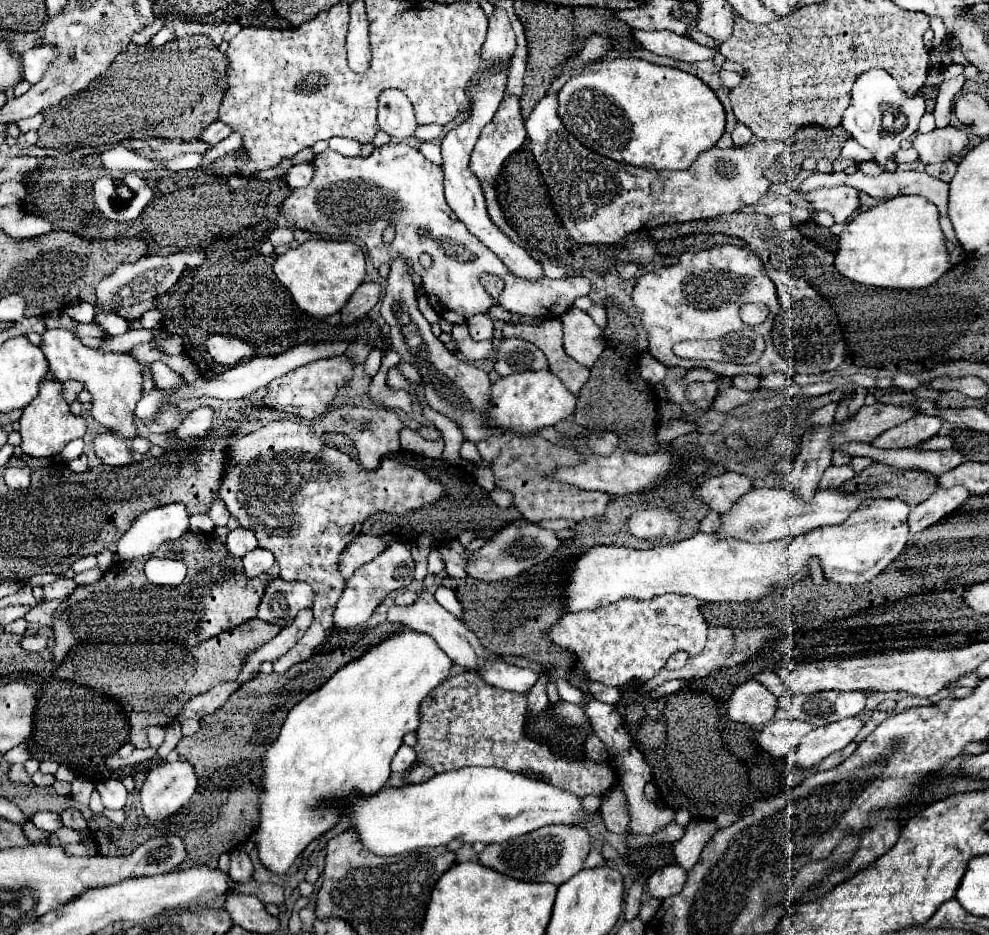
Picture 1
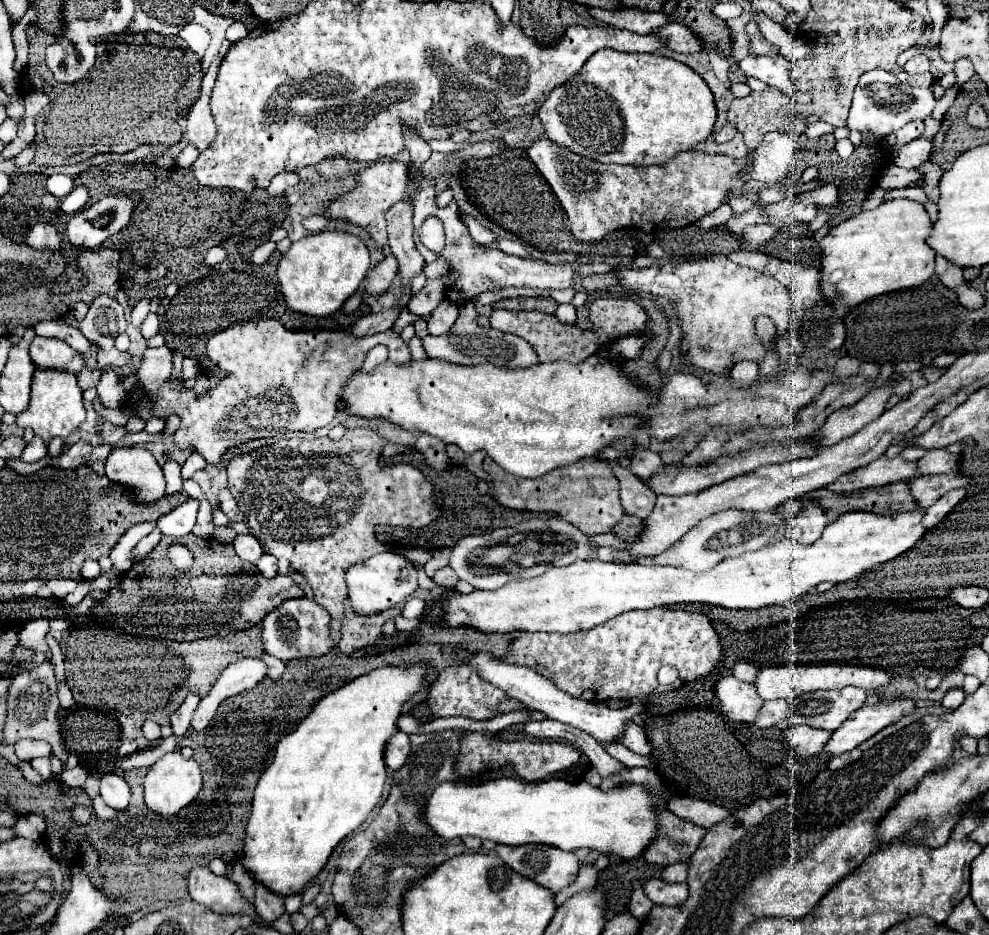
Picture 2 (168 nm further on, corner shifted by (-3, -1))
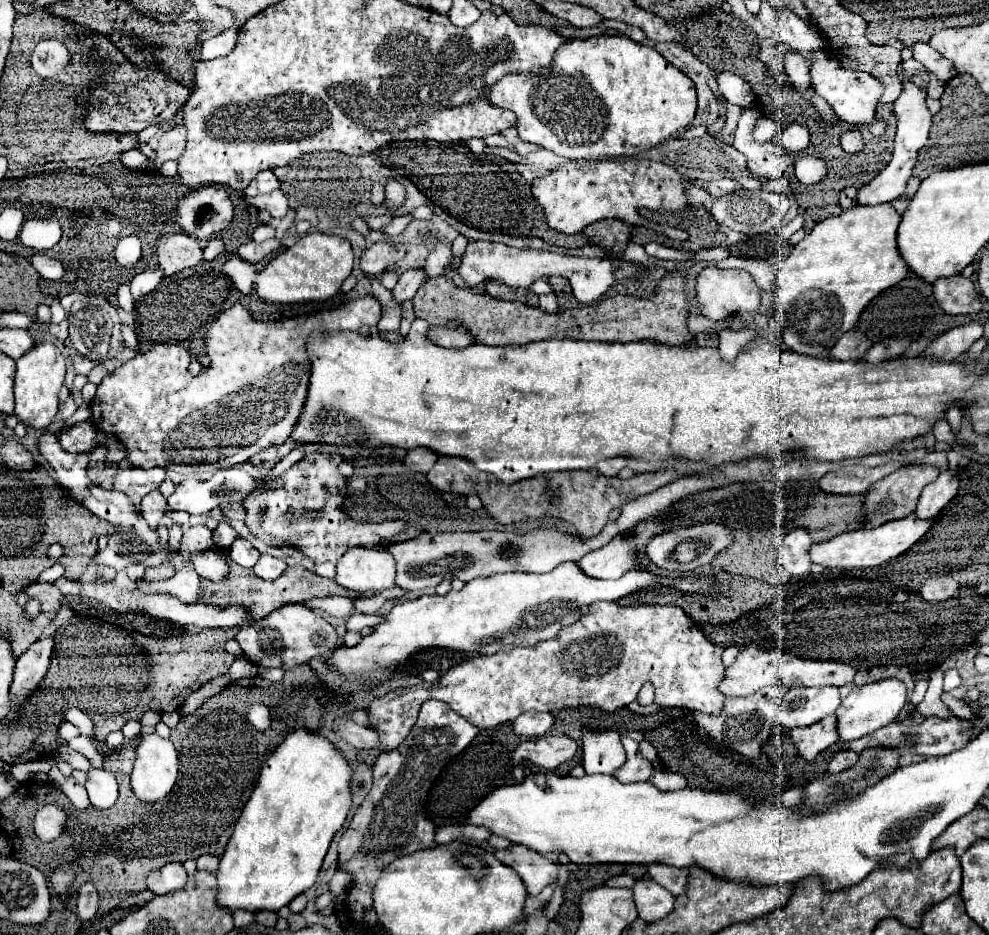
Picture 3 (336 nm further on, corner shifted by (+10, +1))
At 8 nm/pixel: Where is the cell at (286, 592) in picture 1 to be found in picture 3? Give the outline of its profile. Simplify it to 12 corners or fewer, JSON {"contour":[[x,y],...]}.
{"contour":[[282,605],[236,635],[252,663],[292,671],[340,635],[314,609]]}

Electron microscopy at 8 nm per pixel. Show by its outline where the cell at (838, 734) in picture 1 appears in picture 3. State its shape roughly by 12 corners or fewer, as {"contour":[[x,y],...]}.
{"contour":[[884,679],[854,689],[836,711],[840,741],[894,723],[906,685]]}

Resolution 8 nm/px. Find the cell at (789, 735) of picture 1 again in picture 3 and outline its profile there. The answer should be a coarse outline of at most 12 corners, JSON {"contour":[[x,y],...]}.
{"contour":[[836,715],[788,731],[798,753],[812,761],[838,741]]}

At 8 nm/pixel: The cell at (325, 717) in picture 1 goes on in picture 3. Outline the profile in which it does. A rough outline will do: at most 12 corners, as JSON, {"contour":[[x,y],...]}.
{"contour":[[298,727],[268,755],[218,903],[278,911],[316,883],[354,769]]}

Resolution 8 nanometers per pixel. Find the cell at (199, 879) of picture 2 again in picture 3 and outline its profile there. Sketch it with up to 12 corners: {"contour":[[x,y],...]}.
{"contour":[[166,863],[148,875],[148,889],[166,895],[186,885],[182,863]]}

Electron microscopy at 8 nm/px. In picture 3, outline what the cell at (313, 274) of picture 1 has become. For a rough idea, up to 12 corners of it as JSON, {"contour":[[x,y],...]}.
{"contour":[[308,233],[258,273],[268,303],[328,301],[354,265],[350,241]]}

